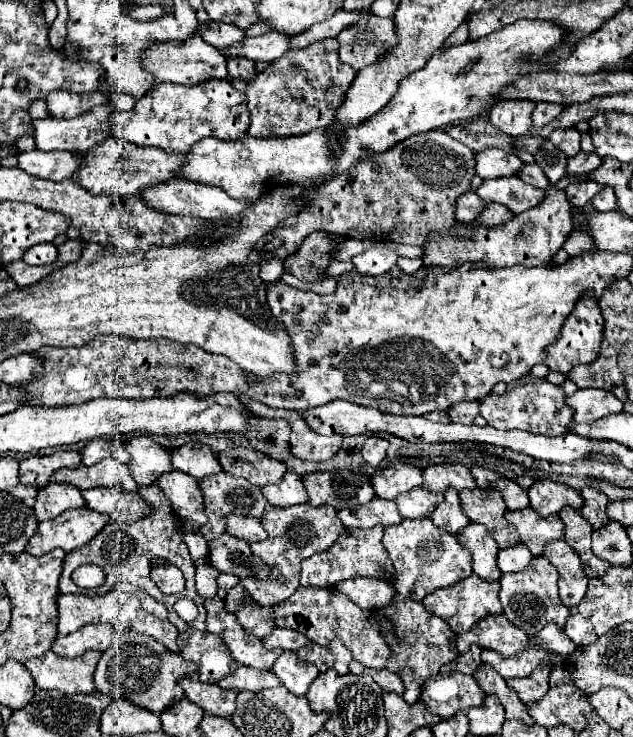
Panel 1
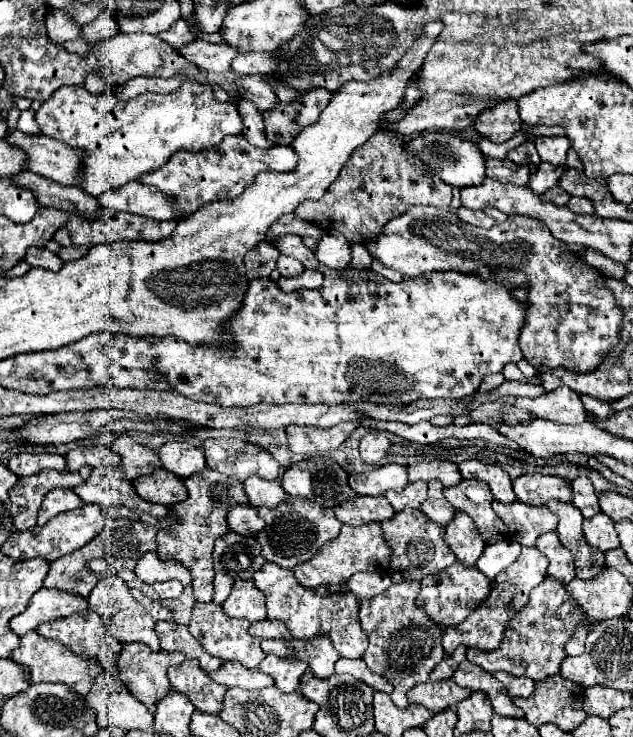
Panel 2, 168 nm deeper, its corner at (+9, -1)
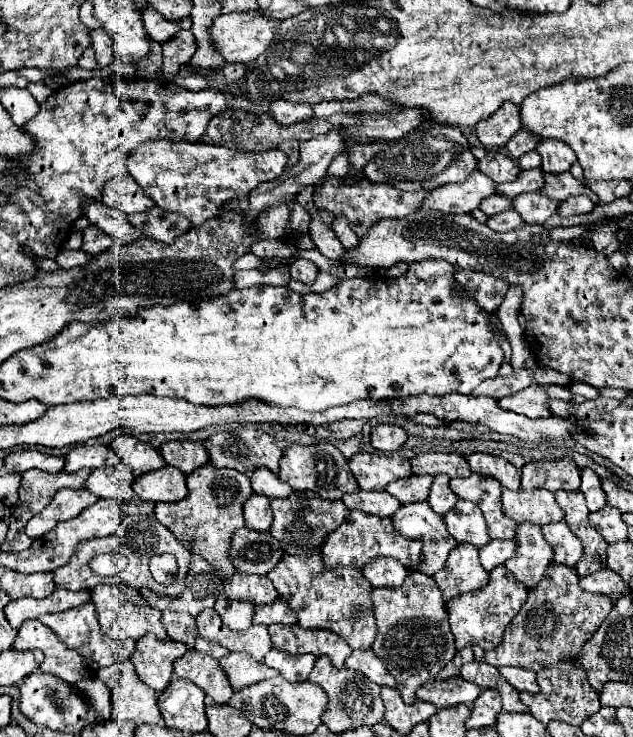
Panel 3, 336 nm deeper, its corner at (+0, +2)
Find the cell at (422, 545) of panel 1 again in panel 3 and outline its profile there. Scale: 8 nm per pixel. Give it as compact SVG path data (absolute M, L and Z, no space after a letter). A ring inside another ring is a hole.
M427 501L401 505L391 519L395 529L403 537L423 541L423 553L417 571L425 575L435 575L439 569L443 569L449 553L457 547L457 541L449 537L443 517L433 513Z

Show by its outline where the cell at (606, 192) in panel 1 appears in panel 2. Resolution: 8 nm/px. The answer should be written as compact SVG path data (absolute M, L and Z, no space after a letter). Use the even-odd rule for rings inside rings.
M572 198L568 204L566 204L568 210L576 212L576 214L594 214L594 206L588 198Z

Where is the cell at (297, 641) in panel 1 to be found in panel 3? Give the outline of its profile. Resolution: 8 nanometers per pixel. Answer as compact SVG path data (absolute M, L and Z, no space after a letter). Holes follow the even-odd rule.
M277 599L273 605L265 605L265 609L255 609L253 623L295 625L297 623L297 613L293 613L287 605L283 605L281 599Z

